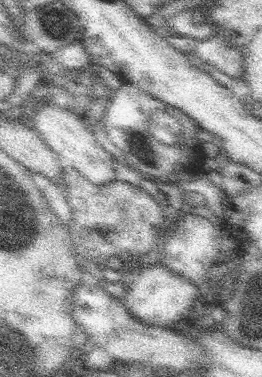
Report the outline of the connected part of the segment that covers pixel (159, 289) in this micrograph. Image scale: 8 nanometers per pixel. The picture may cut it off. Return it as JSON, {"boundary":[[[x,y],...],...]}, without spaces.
{"boundary":[[[156,263],[156,265],[146,265],[146,269],[140,271],[138,279],[130,281],[122,303],[132,313],[132,317],[142,321],[144,325],[158,325],[158,327],[176,329],[176,327],[182,327],[184,315],[194,311],[194,307],[198,303],[196,299],[200,299],[198,285],[194,285],[186,277],[170,271],[166,265]]]}

